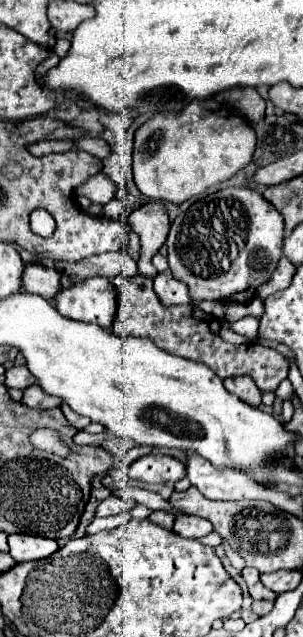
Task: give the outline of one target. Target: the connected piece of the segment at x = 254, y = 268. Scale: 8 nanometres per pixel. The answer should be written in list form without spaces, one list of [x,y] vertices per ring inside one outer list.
[[[225,188],[197,200],[171,222],[169,268],[189,286],[189,294],[197,302],[249,302],[255,298],[257,286],[267,282],[277,268],[283,238],[281,212],[263,194],[253,188]]]

